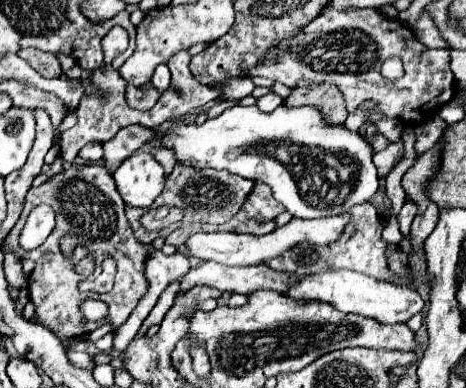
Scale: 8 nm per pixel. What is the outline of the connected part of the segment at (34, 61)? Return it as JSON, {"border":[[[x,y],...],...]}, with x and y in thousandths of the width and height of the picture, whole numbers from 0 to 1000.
{"border":[[[49,124],[41,144],[58,155],[92,201],[127,201],[135,191],[127,149],[114,134],[88,134],[79,124]]]}

